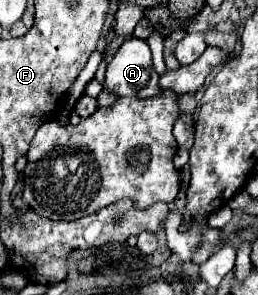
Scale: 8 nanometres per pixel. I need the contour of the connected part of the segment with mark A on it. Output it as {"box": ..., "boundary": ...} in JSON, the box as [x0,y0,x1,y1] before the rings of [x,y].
{"box":[103,39,161,97],"boundary":[[[127,39],[117,53],[113,55],[111,63],[107,65],[107,73],[105,73],[105,81],[103,81],[103,89],[111,91],[117,97],[153,97],[157,93],[161,93],[161,87],[157,85],[157,77],[159,73],[153,67],[151,61],[151,51],[149,45],[143,39]]]}

